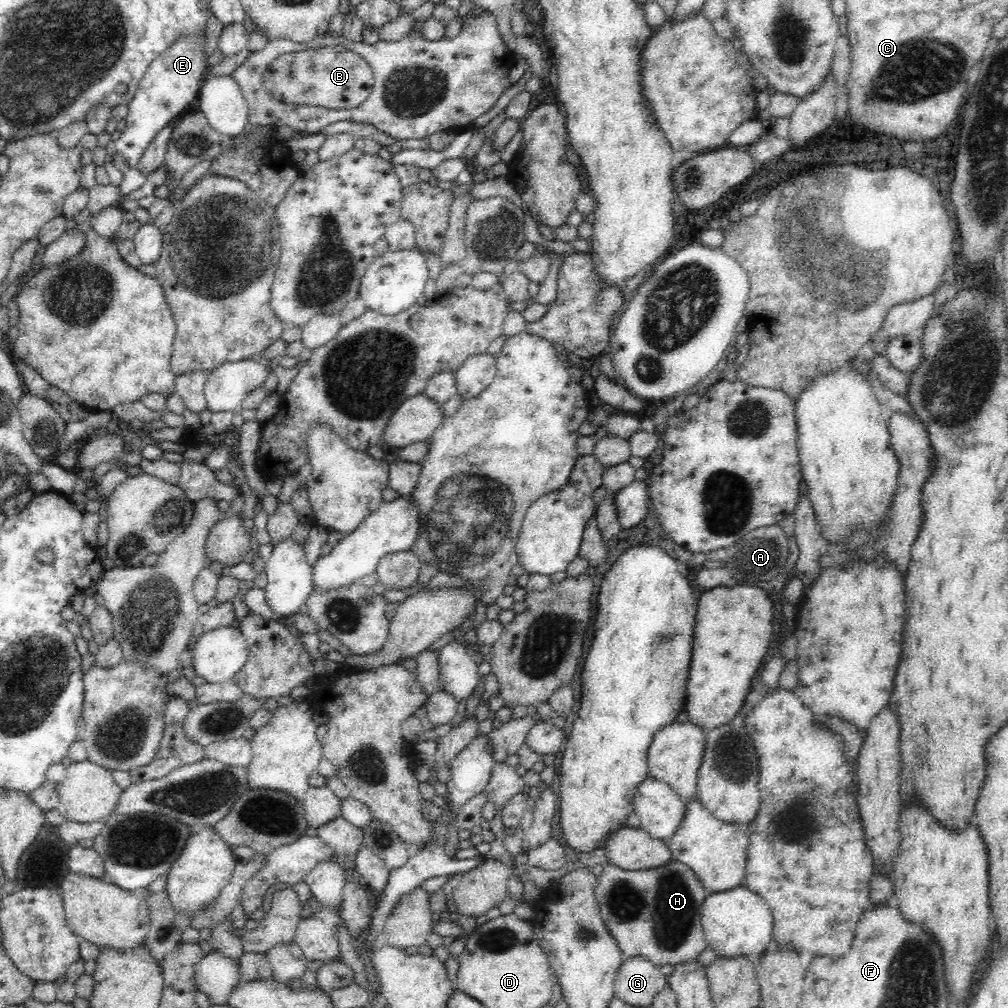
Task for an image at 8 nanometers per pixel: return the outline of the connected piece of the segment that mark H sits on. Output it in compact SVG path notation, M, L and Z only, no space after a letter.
M670 860L668 864L650 870L626 870L606 865L594 885L594 896L600 906L600 915L624 958L643 956L656 966L692 963L702 954L707 942L701 923L701 911L707 894L690 868L677 860Z

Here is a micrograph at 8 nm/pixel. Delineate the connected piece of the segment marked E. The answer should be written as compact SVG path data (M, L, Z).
M201 32L197 39L182 37L174 41L157 59L154 59L142 81L139 83L136 95L128 102L128 113L125 118L126 127L117 140L110 141L105 149L107 157L103 167L107 170L110 182L118 186L124 178L113 163L114 154L122 154L129 168L137 168L152 139L162 128L175 120L182 112L188 109L188 104L197 98L200 86L203 83L207 70L206 64L206 32Z

